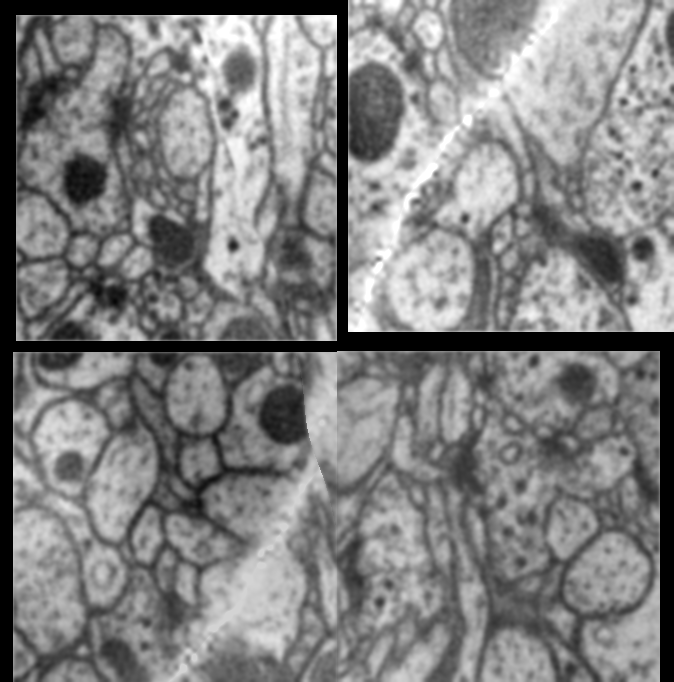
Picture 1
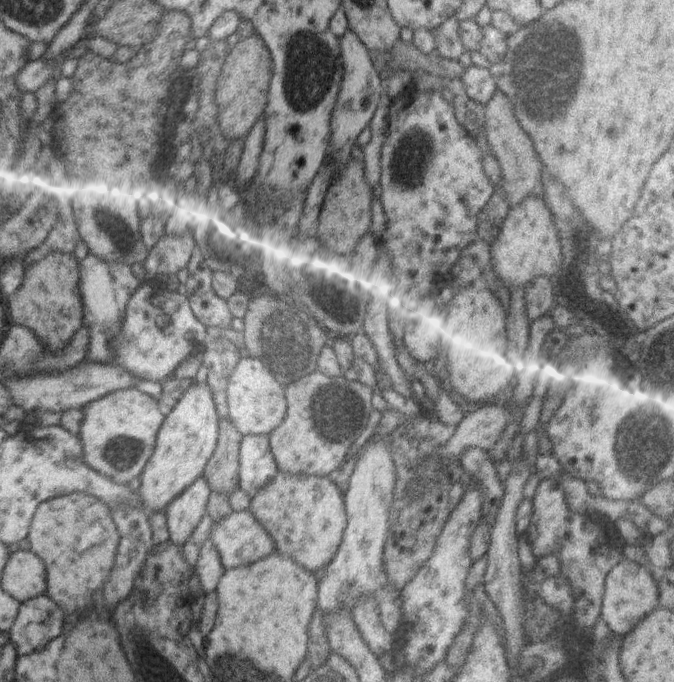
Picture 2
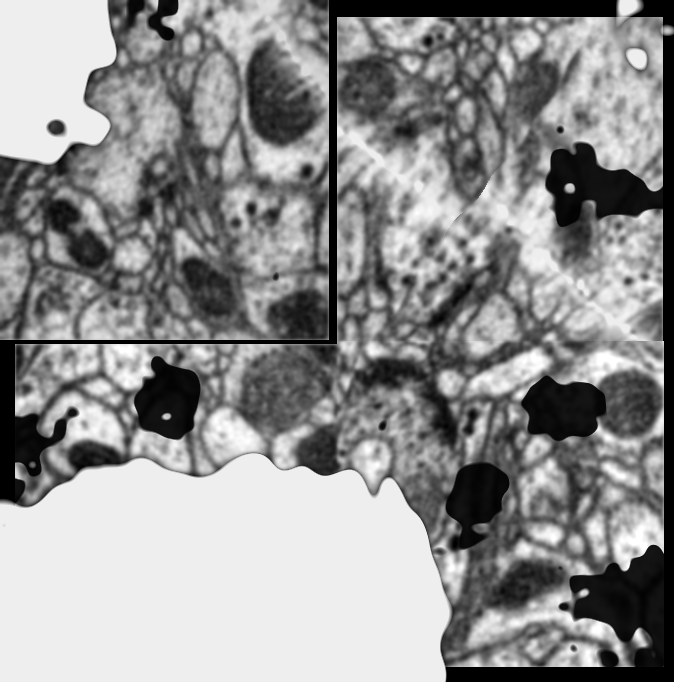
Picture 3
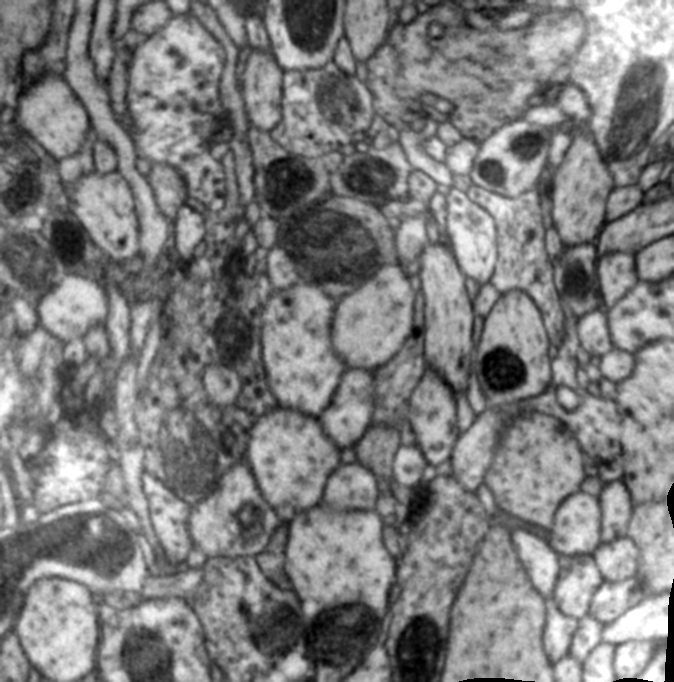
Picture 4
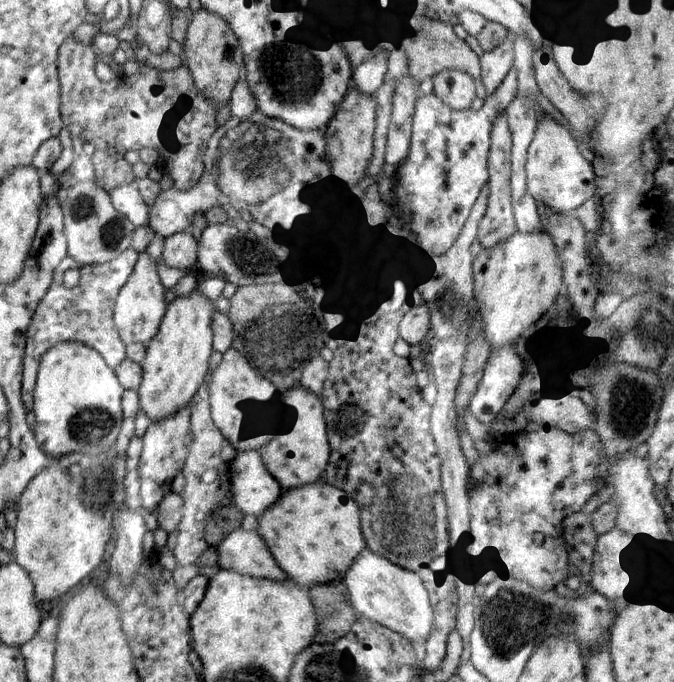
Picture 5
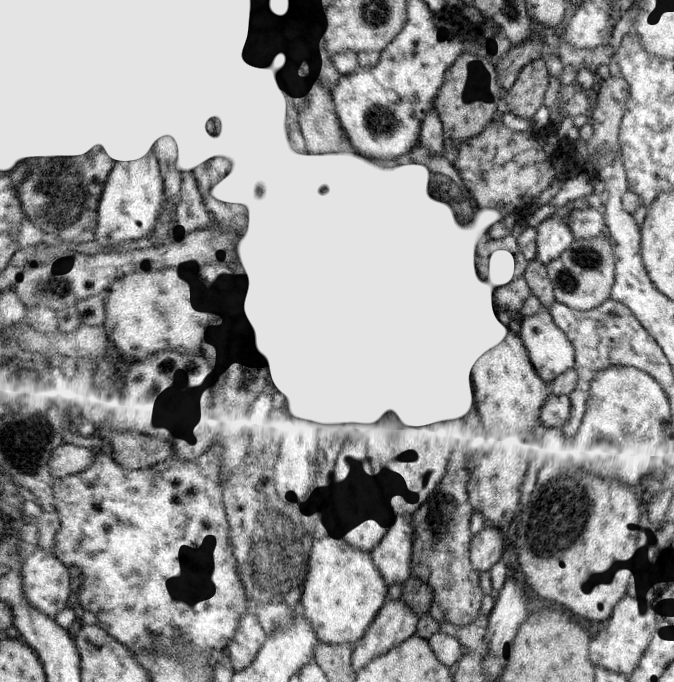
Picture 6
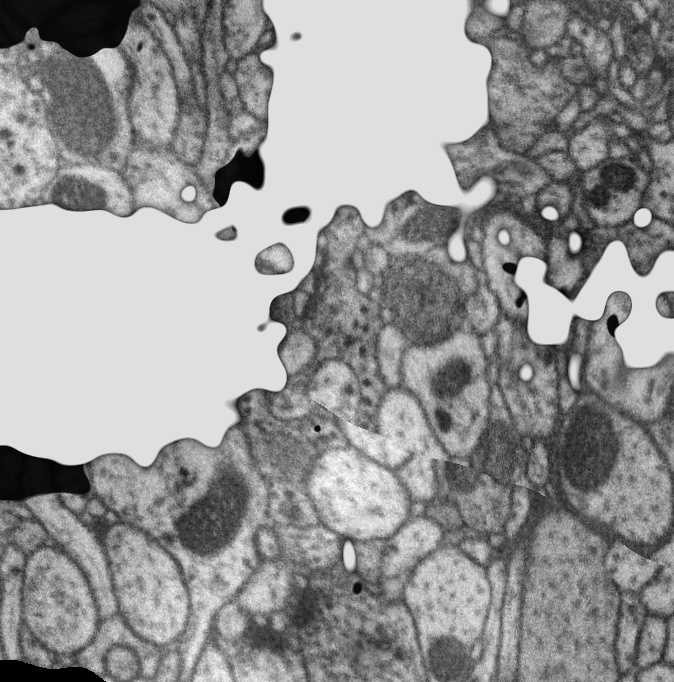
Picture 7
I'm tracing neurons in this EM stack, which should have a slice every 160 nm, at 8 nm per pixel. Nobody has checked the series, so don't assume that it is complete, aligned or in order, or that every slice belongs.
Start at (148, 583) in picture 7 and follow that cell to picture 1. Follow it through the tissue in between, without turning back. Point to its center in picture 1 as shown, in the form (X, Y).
(518, 677)

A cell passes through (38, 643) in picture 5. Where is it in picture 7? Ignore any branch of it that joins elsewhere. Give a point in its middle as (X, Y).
(633, 614)

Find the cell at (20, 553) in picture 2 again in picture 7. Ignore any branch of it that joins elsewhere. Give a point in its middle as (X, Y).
(632, 560)

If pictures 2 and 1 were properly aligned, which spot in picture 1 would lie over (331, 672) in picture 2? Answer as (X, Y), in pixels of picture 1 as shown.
(329, 651)

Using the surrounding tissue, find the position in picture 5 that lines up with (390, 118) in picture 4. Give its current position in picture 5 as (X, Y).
(199, 176)

